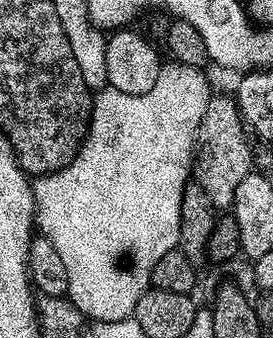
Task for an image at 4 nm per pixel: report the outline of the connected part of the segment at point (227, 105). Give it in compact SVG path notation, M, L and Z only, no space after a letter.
M213 96L208 99L208 110L202 112L202 125L198 127L198 139L192 165L193 179L202 187L204 194L214 203L215 209L226 210L234 203L234 195L240 182L256 164L255 149L250 149L247 125L242 119L237 99L230 96Z

